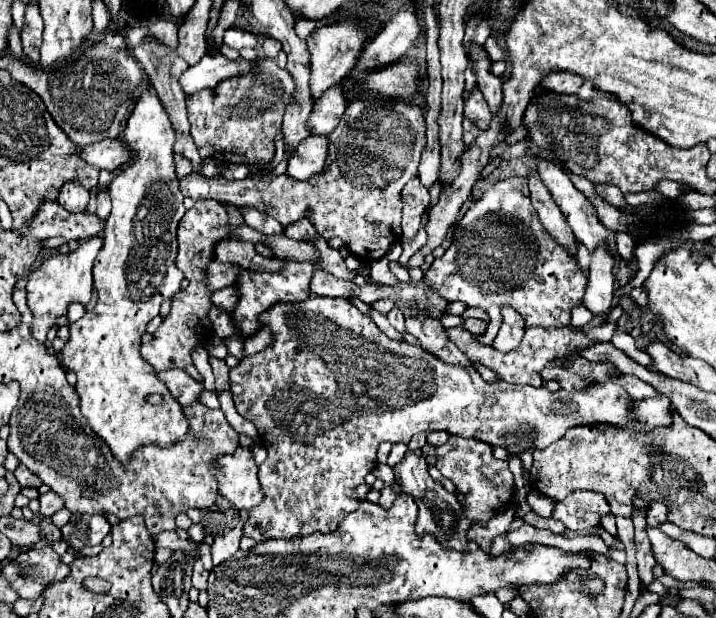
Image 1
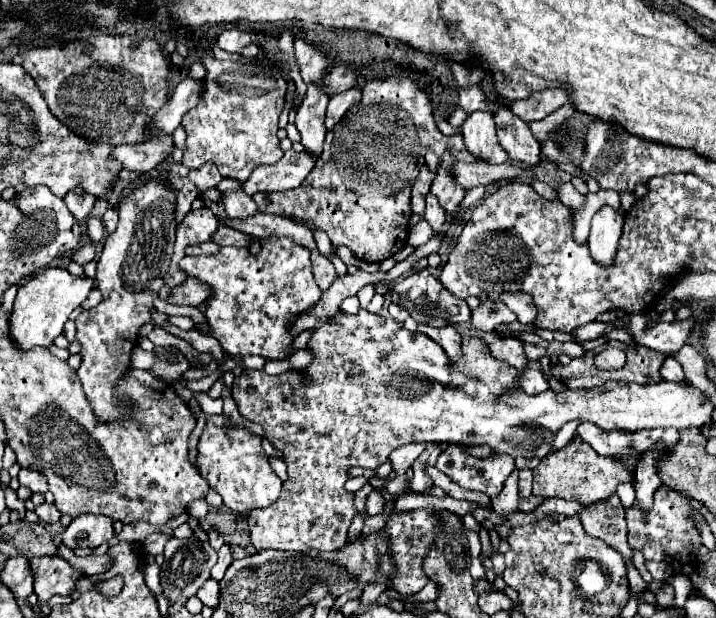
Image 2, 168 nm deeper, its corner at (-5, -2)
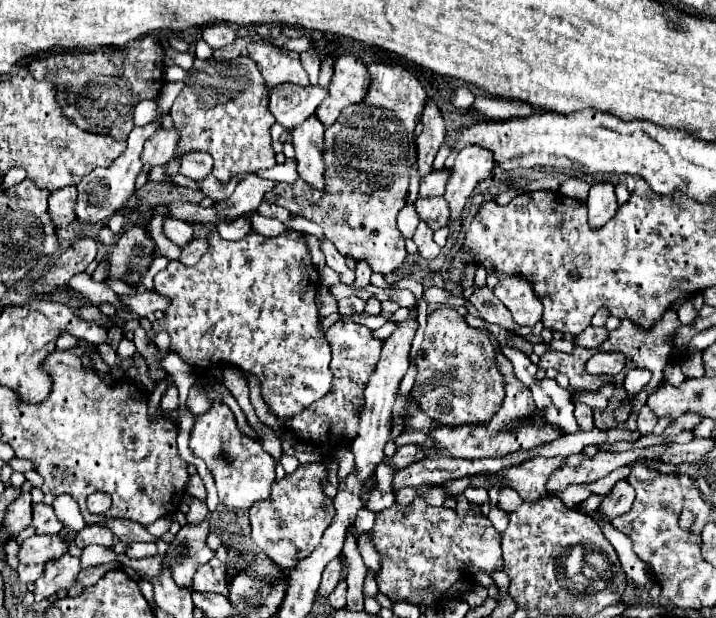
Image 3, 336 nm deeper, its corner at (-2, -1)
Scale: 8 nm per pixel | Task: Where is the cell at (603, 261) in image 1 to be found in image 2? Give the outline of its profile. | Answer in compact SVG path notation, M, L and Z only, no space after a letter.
M603 206L593 216L589 234L589 252L595 264L603 268L613 266L621 234L623 234L623 214L619 214L611 206Z

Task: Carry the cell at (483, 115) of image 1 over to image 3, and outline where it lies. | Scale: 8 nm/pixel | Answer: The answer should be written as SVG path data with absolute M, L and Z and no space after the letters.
M464 147L464 151L458 153L444 193L450 207L450 223L456 223L462 217L466 199L472 195L474 187L490 175L492 169L492 155L488 155L488 151L482 147Z

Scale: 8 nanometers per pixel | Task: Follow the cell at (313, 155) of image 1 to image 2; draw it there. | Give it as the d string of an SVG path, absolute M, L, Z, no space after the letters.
M295 150L285 152L285 156L271 166L255 168L251 178L243 184L247 196L255 192L273 192L273 190L289 190L301 186L303 178L313 170L317 158L311 152L297 154Z

